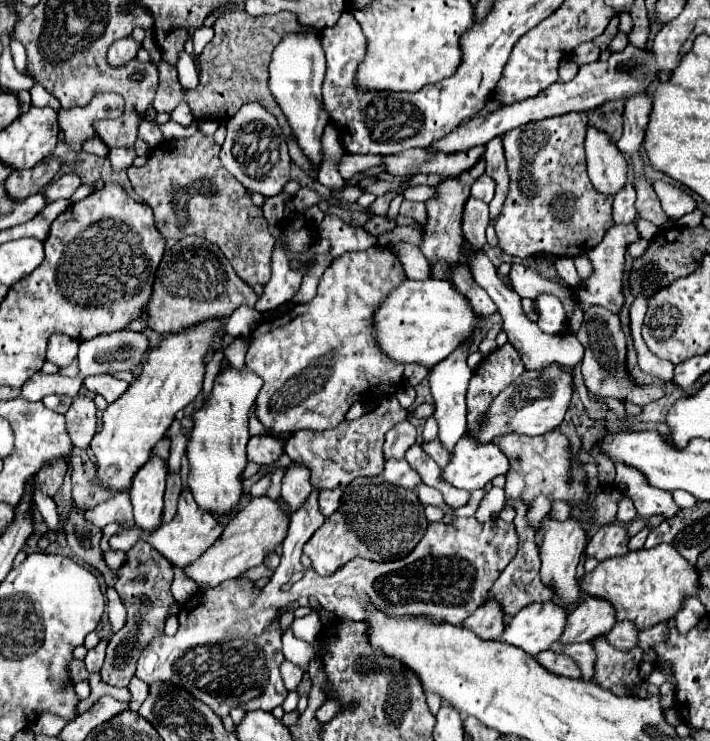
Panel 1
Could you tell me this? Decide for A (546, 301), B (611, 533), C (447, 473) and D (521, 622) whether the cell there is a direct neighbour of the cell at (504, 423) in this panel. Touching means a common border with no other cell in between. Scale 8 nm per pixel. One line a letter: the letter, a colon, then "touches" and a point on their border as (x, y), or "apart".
A: apart
B: apart
C: touches (475, 441)
D: apart

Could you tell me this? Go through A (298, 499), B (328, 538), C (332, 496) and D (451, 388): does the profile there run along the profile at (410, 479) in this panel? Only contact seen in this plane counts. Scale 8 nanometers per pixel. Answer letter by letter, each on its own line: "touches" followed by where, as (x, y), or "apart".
A: apart
B: touches (397, 485)
C: apart
D: apart

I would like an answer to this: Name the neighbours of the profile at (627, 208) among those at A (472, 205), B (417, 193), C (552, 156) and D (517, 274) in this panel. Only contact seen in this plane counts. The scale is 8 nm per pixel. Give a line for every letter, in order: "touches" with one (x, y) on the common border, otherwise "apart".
A: apart
B: apart
C: touches (611, 211)
D: apart

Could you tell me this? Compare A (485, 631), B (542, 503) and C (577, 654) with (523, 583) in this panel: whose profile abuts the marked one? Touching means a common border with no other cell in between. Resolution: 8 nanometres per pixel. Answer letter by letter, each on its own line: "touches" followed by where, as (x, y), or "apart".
A: touches (497, 604)
B: touches (527, 523)
C: apart

